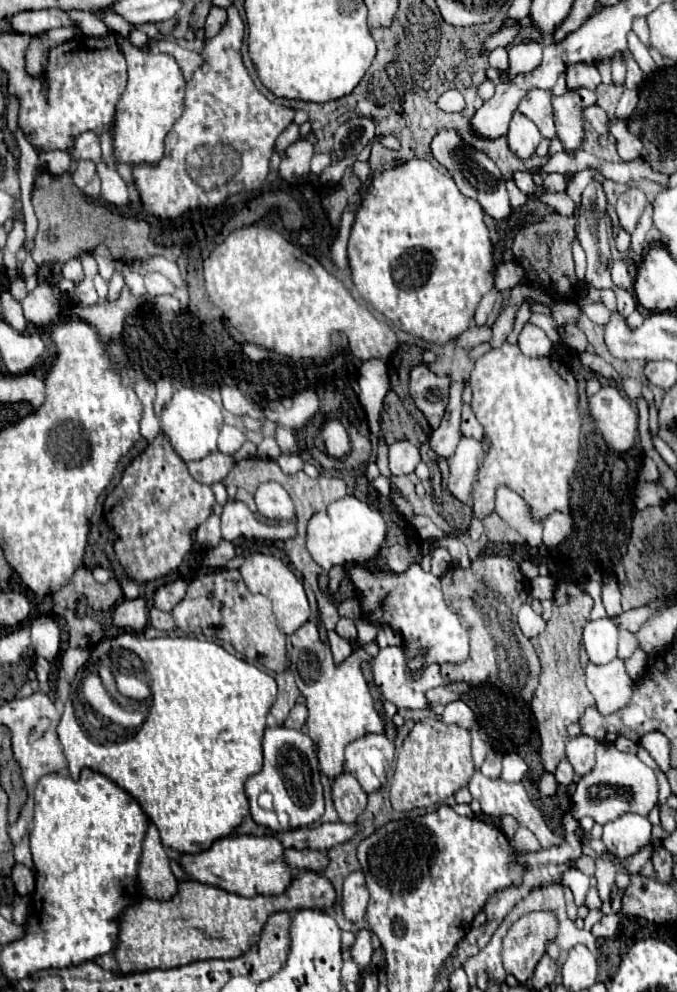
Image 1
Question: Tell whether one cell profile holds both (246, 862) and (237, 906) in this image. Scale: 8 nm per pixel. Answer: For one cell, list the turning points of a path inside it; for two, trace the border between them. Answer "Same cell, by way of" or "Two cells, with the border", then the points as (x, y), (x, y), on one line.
Two cells, with the border (213, 887), (220, 887), (225, 891), (229, 891), (229, 893), (236, 893), (243, 897), (254, 897), (255, 893), (268, 896)

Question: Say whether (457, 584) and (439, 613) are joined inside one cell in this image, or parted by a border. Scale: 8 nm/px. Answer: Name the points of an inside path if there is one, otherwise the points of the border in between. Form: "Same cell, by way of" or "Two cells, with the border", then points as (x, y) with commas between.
Two cells, with the border (440, 578), (442, 592), (447, 605), (459, 615), (462, 624), (469, 630), (470, 636), (469, 657), (462, 663), (444, 662), (442, 665)

